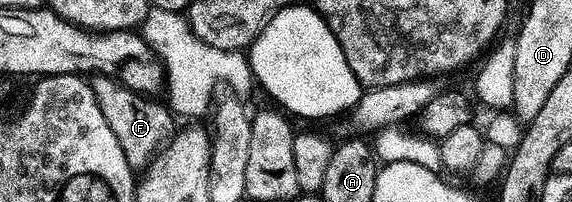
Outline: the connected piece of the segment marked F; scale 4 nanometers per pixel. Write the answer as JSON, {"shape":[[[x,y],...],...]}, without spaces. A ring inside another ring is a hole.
{"shape":[[[95,76],[91,82],[93,92],[96,93],[97,104],[104,119],[111,126],[112,133],[124,149],[124,157],[132,169],[149,168],[163,146],[169,143],[177,134],[175,116],[162,102],[151,98],[138,96],[134,91],[128,90],[111,76]]]}

